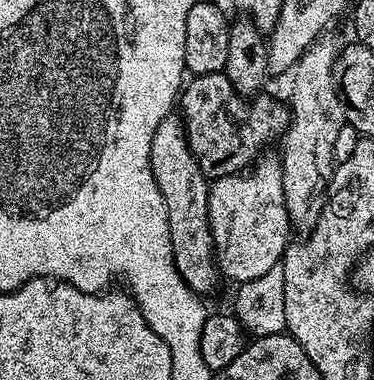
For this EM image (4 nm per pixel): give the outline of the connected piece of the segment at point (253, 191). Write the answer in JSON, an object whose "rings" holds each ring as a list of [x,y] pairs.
{"rings":[[[264,154],[254,167],[242,174],[212,179],[207,205],[215,263],[226,279],[228,276],[242,285],[282,261],[293,229],[283,193],[283,161],[278,155]]]}

